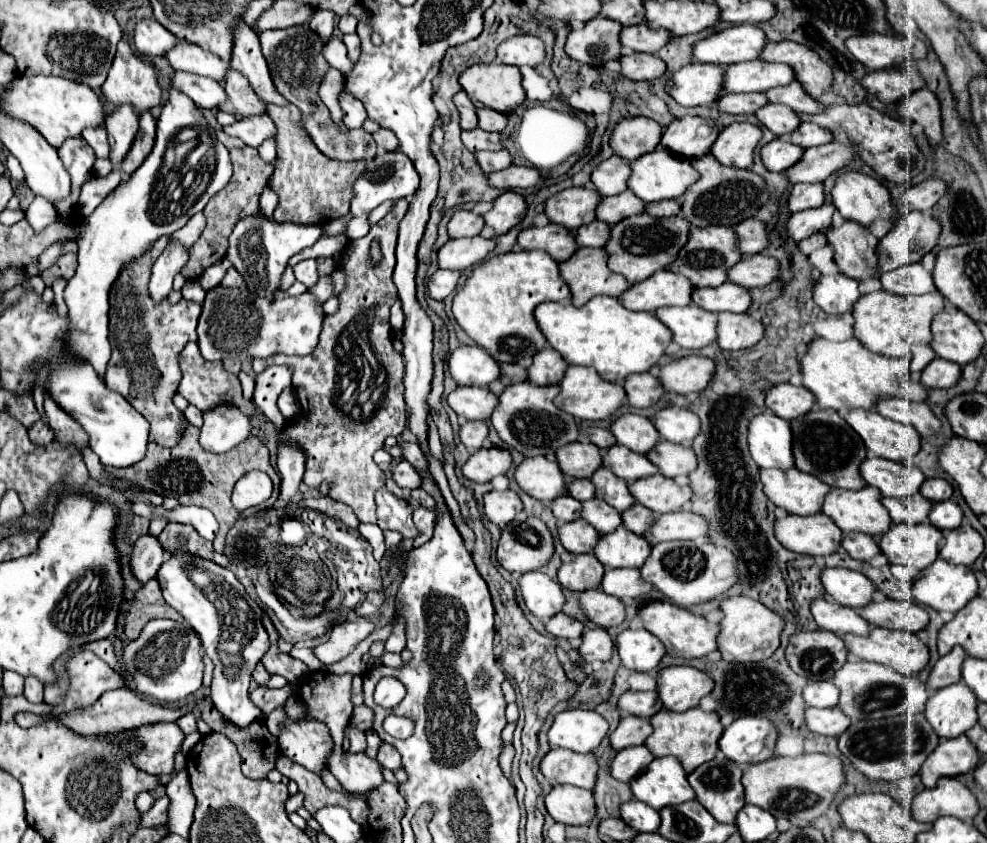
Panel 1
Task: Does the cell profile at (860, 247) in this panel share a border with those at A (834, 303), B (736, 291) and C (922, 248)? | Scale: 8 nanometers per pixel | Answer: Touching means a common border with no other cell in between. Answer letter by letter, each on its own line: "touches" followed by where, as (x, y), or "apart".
A: touches (848, 276)
B: apart
C: touches (875, 258)

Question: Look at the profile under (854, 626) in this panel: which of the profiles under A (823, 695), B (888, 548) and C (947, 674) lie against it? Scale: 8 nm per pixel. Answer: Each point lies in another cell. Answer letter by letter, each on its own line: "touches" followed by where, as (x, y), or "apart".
A: apart
B: apart
C: apart

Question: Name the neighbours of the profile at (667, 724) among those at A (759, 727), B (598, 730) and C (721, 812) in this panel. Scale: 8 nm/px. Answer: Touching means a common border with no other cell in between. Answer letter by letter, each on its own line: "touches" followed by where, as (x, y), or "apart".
A: touches (718, 739)
B: apart
C: touches (704, 763)

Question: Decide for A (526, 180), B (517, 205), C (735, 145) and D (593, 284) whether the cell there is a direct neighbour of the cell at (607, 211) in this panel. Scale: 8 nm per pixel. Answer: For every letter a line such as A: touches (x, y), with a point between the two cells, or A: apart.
A: apart
B: apart
C: apart
D: apart

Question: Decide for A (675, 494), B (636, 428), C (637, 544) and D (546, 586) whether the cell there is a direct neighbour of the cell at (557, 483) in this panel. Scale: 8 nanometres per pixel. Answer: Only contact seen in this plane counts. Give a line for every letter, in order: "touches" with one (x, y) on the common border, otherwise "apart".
A: apart
B: apart
C: apart
D: apart

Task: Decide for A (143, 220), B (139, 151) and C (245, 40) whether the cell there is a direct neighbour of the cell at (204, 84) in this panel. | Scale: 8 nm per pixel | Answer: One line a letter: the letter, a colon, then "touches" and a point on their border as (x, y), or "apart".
A: touches (187, 96)
B: apart
C: apart

